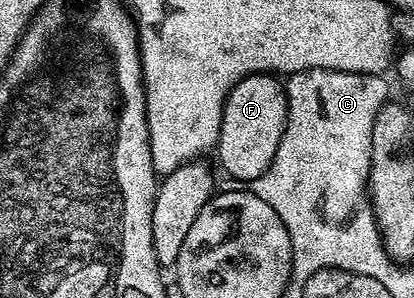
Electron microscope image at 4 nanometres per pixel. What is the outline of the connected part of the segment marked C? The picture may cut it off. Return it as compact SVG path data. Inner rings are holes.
M307 69L297 71L284 80L283 86L287 105L289 106L289 120L285 123L285 132L279 141L279 149L265 170L269 174L269 200L267 205L279 213L287 233L291 237L291 245L297 243L377 243L377 231L373 231L373 219L369 219L369 207L365 207L365 195L361 195L361 179L369 175L369 166L373 161L373 126L377 114L382 107L390 102L389 83L385 75L360 75L346 71L332 71L331 69Z

